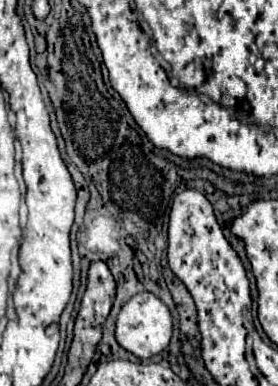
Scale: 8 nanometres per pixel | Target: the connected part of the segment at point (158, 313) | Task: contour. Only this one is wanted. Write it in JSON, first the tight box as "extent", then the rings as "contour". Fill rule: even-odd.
{"extent":[115,291,173,359],"contour":[[[143,291],[143,293],[133,295],[123,305],[123,309],[119,311],[117,331],[115,331],[117,343],[123,349],[127,349],[129,353],[133,353],[135,357],[149,359],[149,357],[161,353],[169,345],[171,335],[173,335],[173,317],[171,317],[171,311],[167,309],[167,305],[159,297],[155,297],[149,291]]]}

